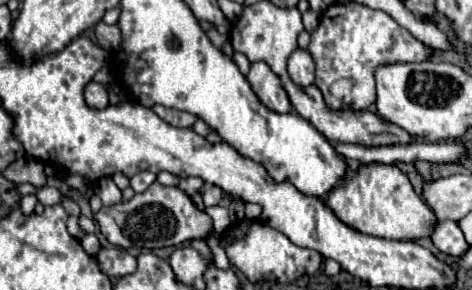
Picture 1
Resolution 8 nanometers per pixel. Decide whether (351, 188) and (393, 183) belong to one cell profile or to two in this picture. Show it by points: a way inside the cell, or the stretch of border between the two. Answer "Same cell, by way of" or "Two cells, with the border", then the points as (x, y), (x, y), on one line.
Same cell, by way of (359, 179), (368, 189), (378, 177)

